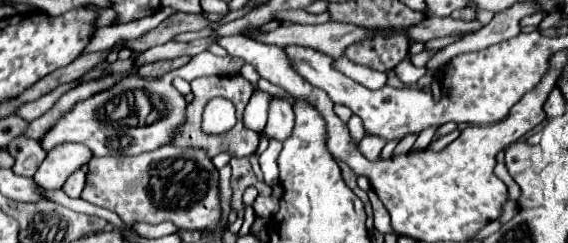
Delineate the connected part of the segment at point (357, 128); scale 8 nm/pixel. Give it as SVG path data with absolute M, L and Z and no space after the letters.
M351 115L351 119L349 119L349 131L351 131L351 135L355 135L355 141L359 143L361 139L363 139L363 135L365 135L365 129L363 129L363 121L357 117L357 115Z

